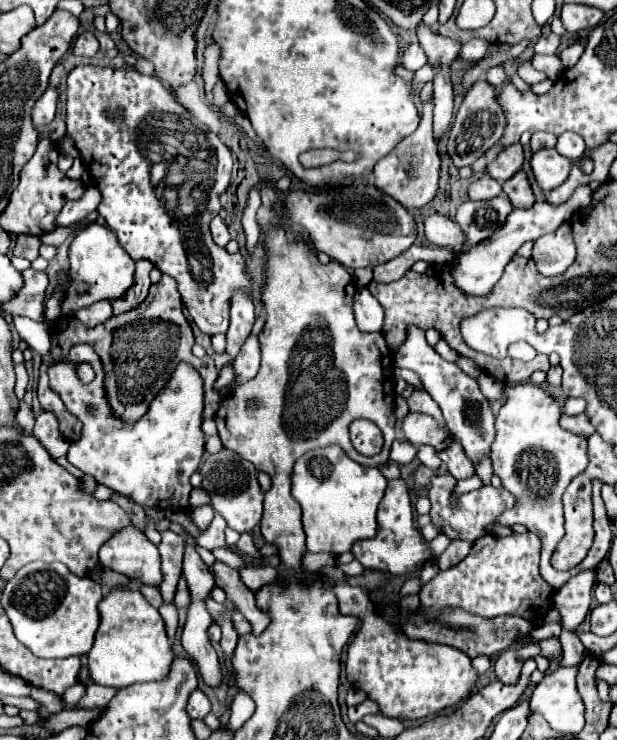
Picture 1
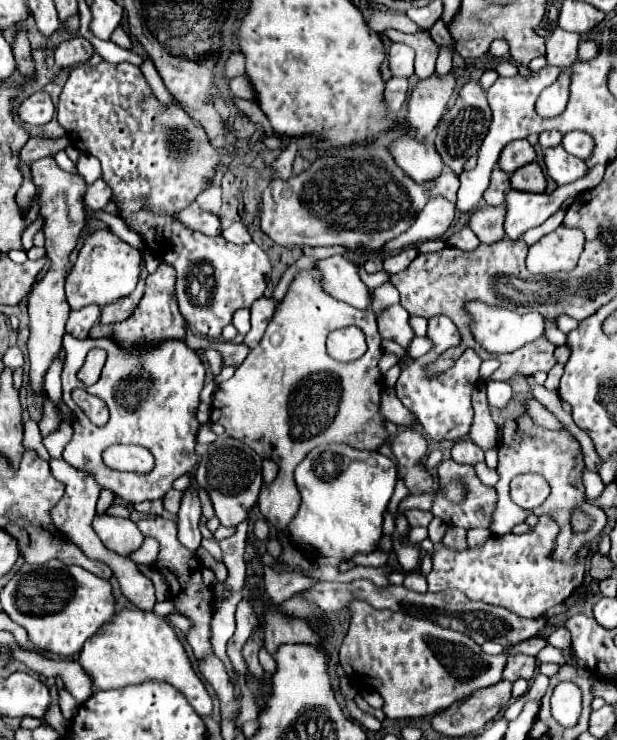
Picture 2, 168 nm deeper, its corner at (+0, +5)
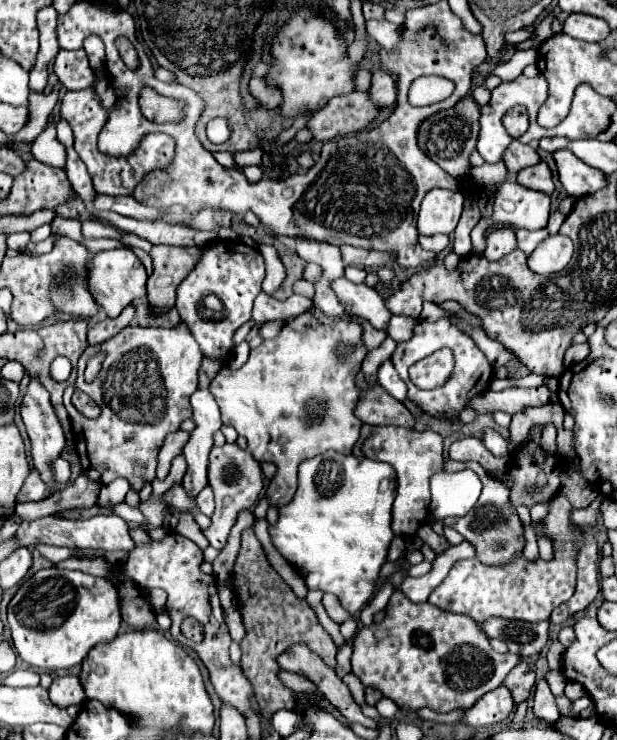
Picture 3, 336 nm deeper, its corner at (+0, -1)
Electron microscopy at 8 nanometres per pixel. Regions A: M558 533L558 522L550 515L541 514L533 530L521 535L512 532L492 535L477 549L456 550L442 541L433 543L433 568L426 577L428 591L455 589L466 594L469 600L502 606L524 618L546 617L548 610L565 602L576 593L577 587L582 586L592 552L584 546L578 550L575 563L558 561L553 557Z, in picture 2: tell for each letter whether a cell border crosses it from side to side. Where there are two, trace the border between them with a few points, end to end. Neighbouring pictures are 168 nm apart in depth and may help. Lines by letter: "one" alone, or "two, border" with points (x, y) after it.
A: one

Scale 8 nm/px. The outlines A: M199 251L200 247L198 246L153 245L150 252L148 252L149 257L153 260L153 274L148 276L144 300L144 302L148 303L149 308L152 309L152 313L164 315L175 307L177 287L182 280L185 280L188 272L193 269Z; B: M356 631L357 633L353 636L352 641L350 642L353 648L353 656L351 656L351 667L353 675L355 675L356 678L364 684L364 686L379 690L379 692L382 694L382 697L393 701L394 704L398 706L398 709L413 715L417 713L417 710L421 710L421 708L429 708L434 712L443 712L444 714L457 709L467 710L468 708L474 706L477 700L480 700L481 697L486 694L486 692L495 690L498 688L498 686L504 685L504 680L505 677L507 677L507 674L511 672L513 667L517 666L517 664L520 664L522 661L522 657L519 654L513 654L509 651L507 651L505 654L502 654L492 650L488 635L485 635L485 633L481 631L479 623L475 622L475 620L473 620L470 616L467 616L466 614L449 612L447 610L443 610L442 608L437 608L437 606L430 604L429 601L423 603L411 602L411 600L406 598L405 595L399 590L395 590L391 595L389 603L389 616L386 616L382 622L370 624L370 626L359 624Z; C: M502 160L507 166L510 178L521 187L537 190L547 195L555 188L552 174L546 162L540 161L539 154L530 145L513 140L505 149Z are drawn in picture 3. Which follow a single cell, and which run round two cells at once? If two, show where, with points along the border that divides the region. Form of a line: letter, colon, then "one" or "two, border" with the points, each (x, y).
A: one
B: one
C: two, border (540, 161), (528, 165), (513, 178)

